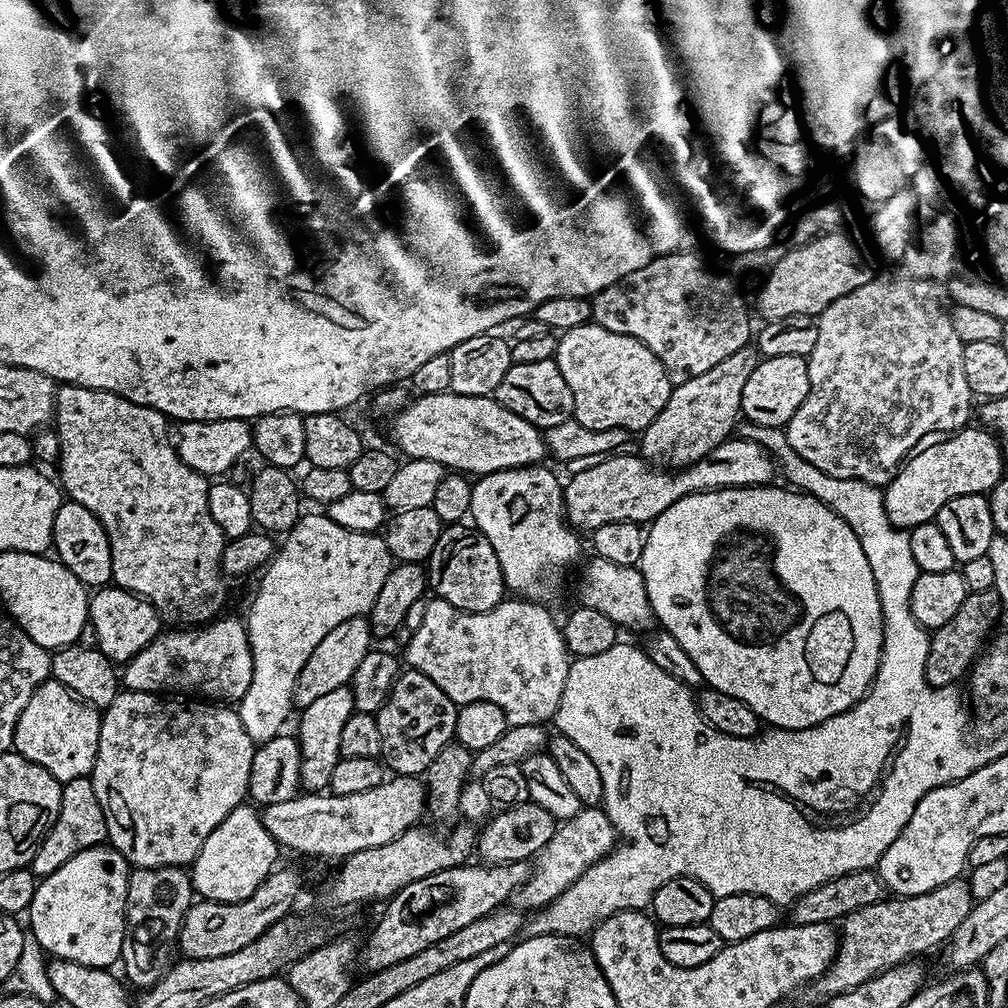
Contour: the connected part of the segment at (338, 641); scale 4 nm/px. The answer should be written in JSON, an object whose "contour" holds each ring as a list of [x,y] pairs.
{"contour":[[[367,615],[346,618],[346,622],[338,622],[318,646],[314,646],[314,654],[306,658],[306,666],[298,674],[296,689],[292,695],[295,707],[303,710],[310,706],[310,702],[315,702],[317,698],[323,698],[329,690],[338,690],[345,686],[351,685],[354,670],[362,663],[362,658],[373,647],[374,633]]]}

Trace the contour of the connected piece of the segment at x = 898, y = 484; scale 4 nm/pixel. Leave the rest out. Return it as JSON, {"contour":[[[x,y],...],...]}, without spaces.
{"contour":[[[965,426],[959,432],[953,432],[947,438],[937,439],[937,444],[929,443],[911,453],[896,470],[896,476],[883,489],[884,505],[890,522],[896,528],[910,530],[919,524],[935,521],[938,510],[950,502],[950,498],[958,498],[971,492],[989,493],[994,485],[1005,475],[1005,453],[1000,450],[1000,442],[983,426]]]}

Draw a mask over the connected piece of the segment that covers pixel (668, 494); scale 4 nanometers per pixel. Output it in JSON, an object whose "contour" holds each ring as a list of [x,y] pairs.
{"contour":[[[729,438],[723,440],[706,458],[694,462],[690,466],[679,470],[665,470],[648,463],[643,456],[622,456],[612,454],[607,458],[597,459],[589,463],[589,468],[573,474],[563,485],[564,515],[569,524],[577,530],[591,530],[598,526],[606,526],[606,522],[622,522],[629,520],[635,524],[644,526],[662,515],[674,502],[678,502],[683,496],[689,496],[695,492],[709,492],[712,488],[758,488],[773,483],[772,475],[777,475],[778,468],[773,457],[767,450],[752,440],[743,438]]]}

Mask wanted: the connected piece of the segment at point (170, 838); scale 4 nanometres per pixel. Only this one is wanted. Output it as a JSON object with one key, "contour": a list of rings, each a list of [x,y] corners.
{"contour":[[[122,690],[114,698],[114,702],[110,702],[110,706],[103,709],[100,718],[100,733],[98,734],[98,754],[96,761],[92,767],[91,781],[94,786],[94,794],[98,794],[98,802],[102,802],[102,810],[106,814],[106,826],[108,827],[107,843],[111,847],[118,850],[118,854],[122,854],[129,862],[132,868],[179,868],[181,866],[191,865],[195,860],[198,850],[202,850],[202,842],[206,842],[206,838],[210,838],[210,830],[214,830],[214,826],[218,826],[218,822],[222,822],[222,818],[226,818],[226,814],[230,814],[230,810],[234,810],[238,805],[245,803],[248,795],[248,783],[250,782],[250,762],[254,762],[254,754],[256,753],[256,744],[250,738],[250,734],[246,734],[246,726],[242,726],[242,718],[239,711],[235,707],[225,706],[220,702],[201,702],[196,698],[169,698],[164,694],[155,692],[129,692]]]}

